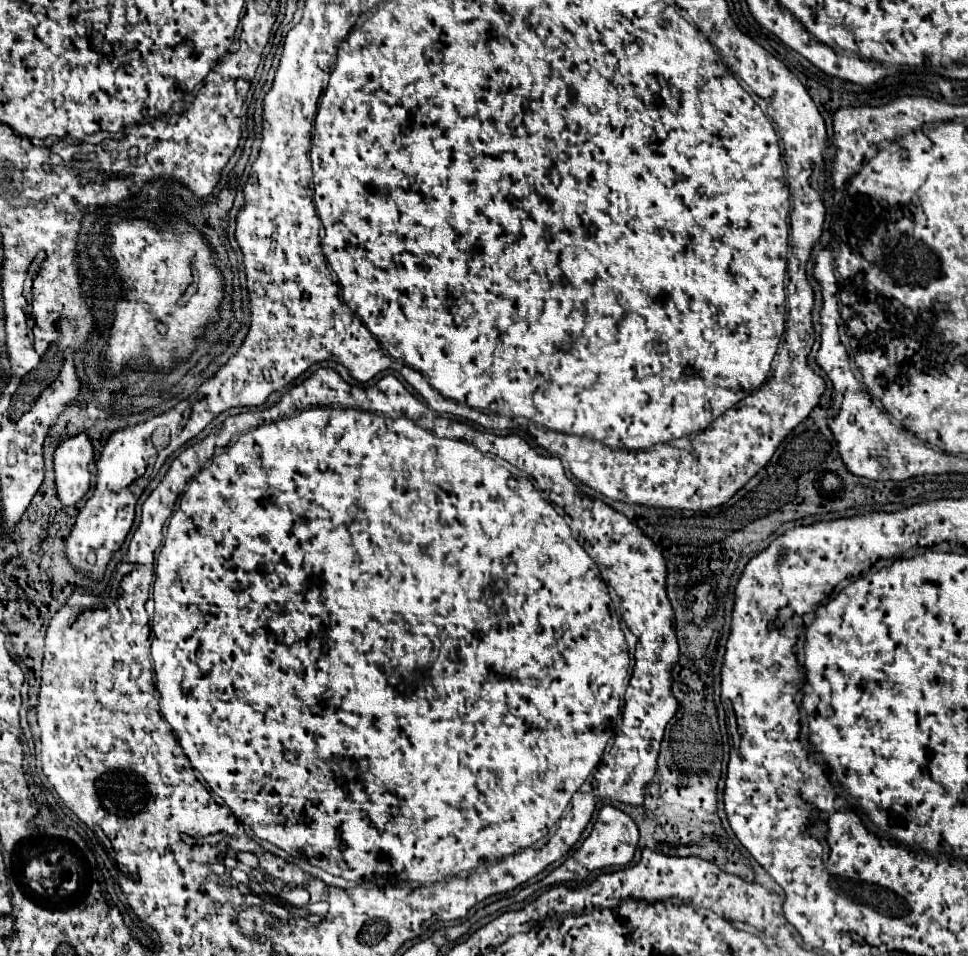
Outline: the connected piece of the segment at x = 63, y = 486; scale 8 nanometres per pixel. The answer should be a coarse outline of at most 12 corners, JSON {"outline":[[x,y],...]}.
{"outline":[[85,433],[55,449],[63,505],[89,491],[93,443]]}

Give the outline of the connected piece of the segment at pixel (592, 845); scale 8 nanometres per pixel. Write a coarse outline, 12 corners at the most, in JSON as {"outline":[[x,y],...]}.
{"outline":[[605,805],[585,843],[541,885],[583,881],[627,865],[639,831]]}

